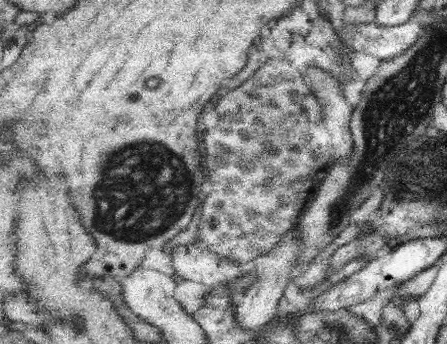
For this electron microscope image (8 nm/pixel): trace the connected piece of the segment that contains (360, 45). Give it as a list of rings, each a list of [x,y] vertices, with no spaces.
[[[370,21],[369,23],[365,23],[365,25],[345,27],[343,32],[345,32],[345,38],[347,38],[346,43],[354,51],[366,53],[378,60],[386,60],[402,54],[409,46],[413,46],[415,41],[419,39],[419,35],[423,33],[423,26],[418,22],[405,22],[395,27],[379,27],[377,22]]]

